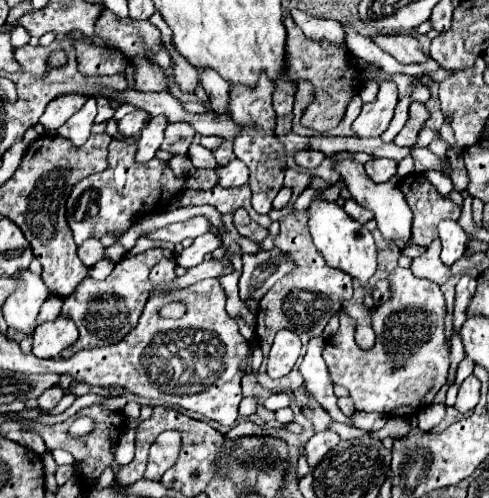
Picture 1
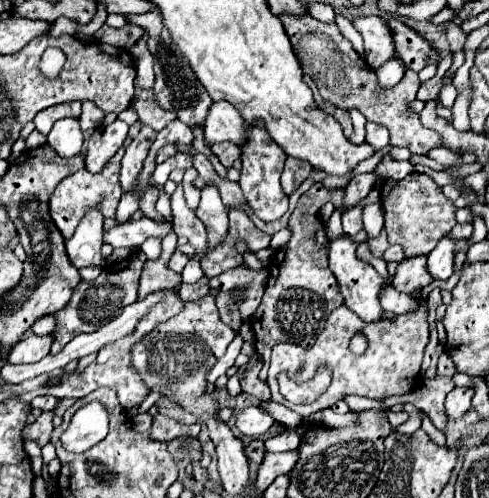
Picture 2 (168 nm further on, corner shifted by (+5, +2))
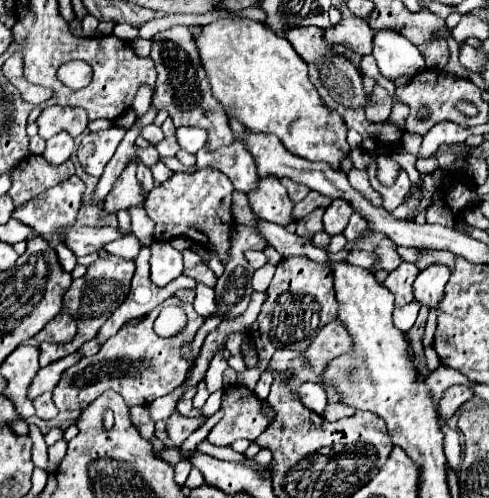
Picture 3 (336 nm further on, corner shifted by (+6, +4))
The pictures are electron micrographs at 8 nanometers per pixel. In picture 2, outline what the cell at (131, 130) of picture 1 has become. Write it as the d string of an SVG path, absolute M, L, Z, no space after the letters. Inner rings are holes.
M115 120L109 126L99 126L87 144L85 168L93 174L103 170L105 164L111 160L111 156L115 156L115 152L123 146L127 138L127 130L129 126L121 120Z

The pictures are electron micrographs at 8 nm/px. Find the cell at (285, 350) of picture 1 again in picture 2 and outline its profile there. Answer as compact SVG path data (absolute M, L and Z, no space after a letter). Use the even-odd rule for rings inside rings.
M425 304L411 314L405 316L397 316L395 322L389 320L379 320L375 324L365 324L359 318L355 318L355 314L351 314L351 310L345 310L345 306L333 310L333 314L327 318L325 330L321 332L321 336L315 340L311 350L304 350L299 345L293 343L279 343L279 346L273 348L271 354L271 363L268 369L267 384L271 388L271 400L285 404L289 410L297 412L299 416L309 416L315 414L327 406L333 406L337 400L343 400L349 394L357 394L357 396L365 396L365 398L387 398L387 396L401 396L411 392L417 386L417 378L419 378L419 370L421 370L421 360L423 360L423 350L427 346L429 340L429 326L427 326L427 308ZM361 332L367 338L367 350L363 356L355 356L349 350L349 342L351 338ZM327 364L333 370L333 382L327 388L327 392L323 392L315 402L311 404L291 404L289 400L285 400L279 394L279 386L277 386L277 374L281 370L287 370L289 376L297 382L305 382L311 380L311 376L315 374L315 370Z

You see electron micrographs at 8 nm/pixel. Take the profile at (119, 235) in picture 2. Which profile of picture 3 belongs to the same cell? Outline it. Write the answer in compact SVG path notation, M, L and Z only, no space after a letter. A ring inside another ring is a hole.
M80 226L64 232L64 242L72 248L76 256L100 252L108 242L126 236L120 228L114 226Z

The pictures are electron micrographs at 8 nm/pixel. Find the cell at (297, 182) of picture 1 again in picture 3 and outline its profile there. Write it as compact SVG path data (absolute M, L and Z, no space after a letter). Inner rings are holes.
M290 256L276 266L276 274L268 288L268 298L262 304L258 320L250 326L250 338L258 350L258 364L250 370L248 382L256 384L258 376L266 370L274 350L292 348L304 352L310 340L332 320L336 320L338 304L332 288L332 270L328 264L310 260L308 256Z

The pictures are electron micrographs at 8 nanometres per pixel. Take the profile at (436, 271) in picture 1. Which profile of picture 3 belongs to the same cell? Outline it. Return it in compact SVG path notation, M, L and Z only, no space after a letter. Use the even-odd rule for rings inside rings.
M402 262L396 270L390 272L390 276L382 282L394 296L396 296L396 304L408 304L410 300L414 300L414 276L418 276L418 268L416 264L410 262Z

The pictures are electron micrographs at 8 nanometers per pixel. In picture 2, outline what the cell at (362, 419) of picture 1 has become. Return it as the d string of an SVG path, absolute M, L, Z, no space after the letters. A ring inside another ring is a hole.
M331 408L323 410L323 424L331 428L343 428L343 426L353 426L357 424L357 414L347 412L347 414L335 414Z

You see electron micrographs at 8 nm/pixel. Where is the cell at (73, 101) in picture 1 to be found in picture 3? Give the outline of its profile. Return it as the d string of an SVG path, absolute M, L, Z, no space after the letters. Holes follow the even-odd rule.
M58 106L44 108L36 122L38 122L38 134L44 140L52 138L60 130L68 130L72 136L78 136L88 126L88 118L82 108L58 108Z

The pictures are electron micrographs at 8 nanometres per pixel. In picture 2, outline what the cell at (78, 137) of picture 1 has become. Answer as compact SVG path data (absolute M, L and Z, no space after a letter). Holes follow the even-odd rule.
M65 118L55 122L53 130L47 136L47 144L61 156L61 158L71 158L77 156L81 146L83 146L83 132L79 126L79 120L75 118Z

